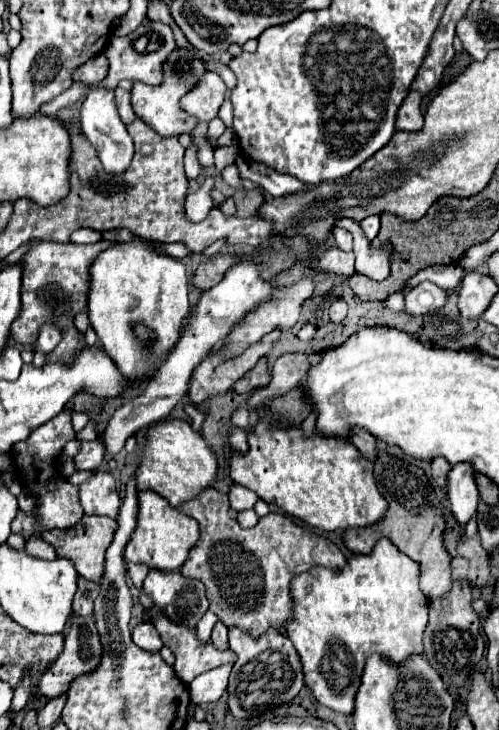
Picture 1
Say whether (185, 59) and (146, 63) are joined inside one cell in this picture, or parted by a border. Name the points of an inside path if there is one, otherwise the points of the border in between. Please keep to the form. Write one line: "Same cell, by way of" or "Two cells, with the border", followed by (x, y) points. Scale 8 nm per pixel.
Two cells, with the border (134, 81), (150, 85), (163, 83), (164, 65), (166, 65), (170, 55), (178, 47)

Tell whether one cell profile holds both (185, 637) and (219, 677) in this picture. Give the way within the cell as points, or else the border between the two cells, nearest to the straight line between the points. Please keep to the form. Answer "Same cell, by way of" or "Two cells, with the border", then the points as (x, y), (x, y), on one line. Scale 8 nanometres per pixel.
Two cells, with the border (187, 685), (193, 682), (193, 680), (195, 680), (197, 676), (207, 671), (211, 671), (212, 669), (215, 669), (228, 663), (234, 663)

